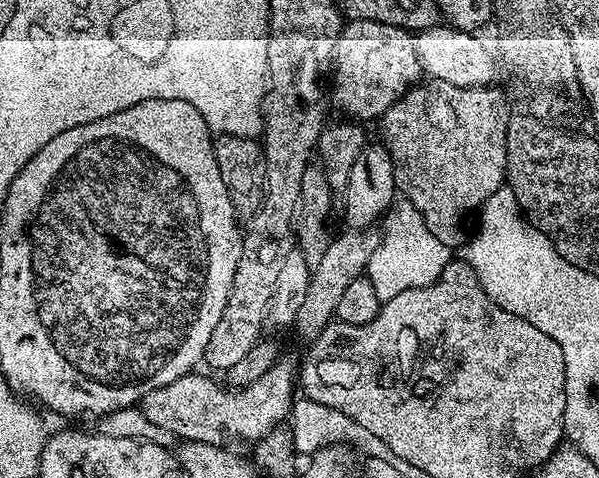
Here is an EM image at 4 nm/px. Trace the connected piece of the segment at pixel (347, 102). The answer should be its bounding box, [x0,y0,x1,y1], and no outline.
[330,20,423,123]

